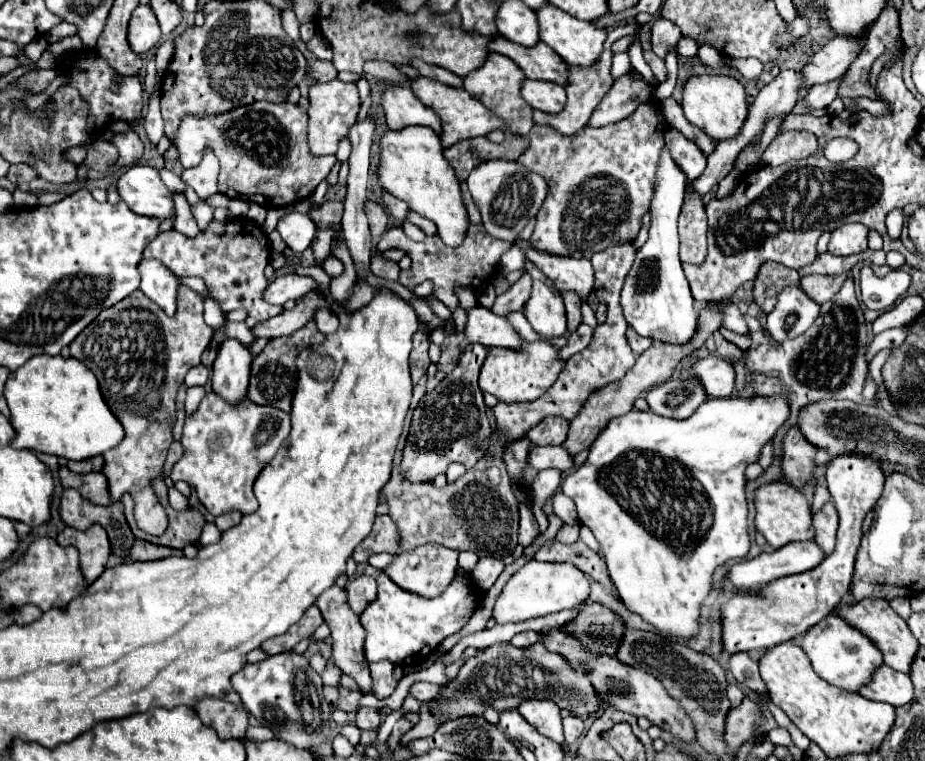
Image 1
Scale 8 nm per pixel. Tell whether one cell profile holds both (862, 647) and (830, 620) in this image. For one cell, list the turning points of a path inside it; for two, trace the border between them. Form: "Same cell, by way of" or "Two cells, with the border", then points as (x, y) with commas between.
Same cell, by way of (847, 637)

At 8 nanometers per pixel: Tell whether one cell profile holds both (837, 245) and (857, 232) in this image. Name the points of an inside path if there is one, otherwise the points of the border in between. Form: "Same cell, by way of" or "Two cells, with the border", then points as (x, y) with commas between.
Same cell, by way of (847, 238)

